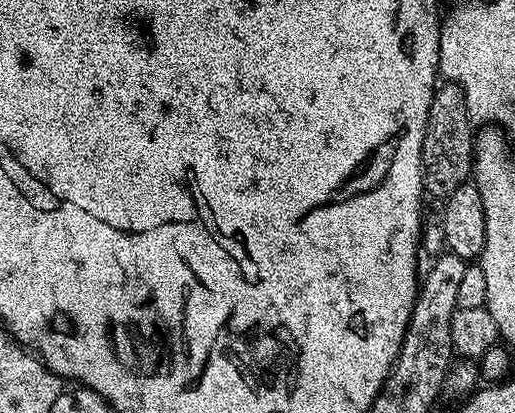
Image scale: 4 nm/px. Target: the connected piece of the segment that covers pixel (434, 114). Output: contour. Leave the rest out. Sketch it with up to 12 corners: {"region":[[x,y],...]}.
{"region":[[437,88],[422,139],[424,192],[443,199],[472,177],[464,92]]}

